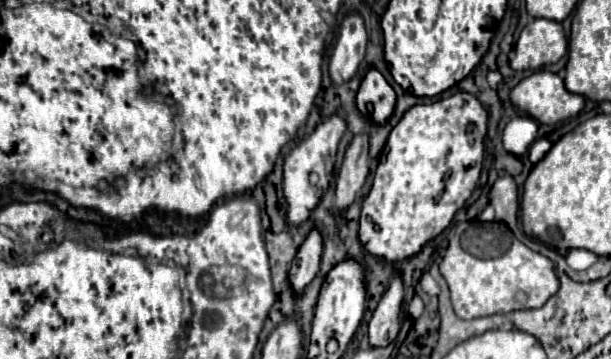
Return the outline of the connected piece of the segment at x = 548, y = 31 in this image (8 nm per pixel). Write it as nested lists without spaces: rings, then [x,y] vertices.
[[[538,18],[522,30],[510,66],[512,70],[540,70],[556,64],[566,54],[566,48],[568,42],[562,24]]]

